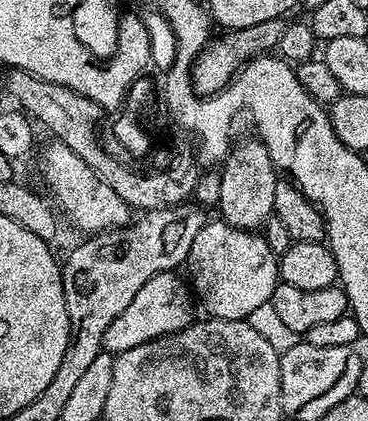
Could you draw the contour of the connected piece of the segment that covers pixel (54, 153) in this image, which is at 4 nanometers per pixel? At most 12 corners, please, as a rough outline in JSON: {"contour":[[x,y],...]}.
{"contour":[[67,144],[41,154],[48,193],[79,229],[128,227],[129,205]]}

